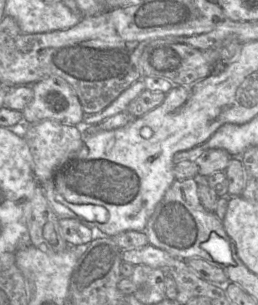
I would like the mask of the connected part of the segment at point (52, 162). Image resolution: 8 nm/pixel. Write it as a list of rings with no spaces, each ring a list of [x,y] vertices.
[[[49,119],[30,123],[23,139],[30,149],[33,173],[39,185],[49,180],[84,144],[76,126]]]

